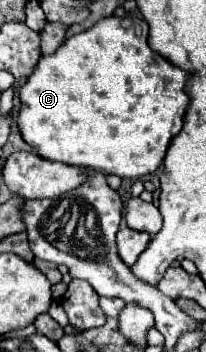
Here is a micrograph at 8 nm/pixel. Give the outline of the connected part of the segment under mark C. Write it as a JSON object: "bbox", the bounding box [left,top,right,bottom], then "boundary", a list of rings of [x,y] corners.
{"bbox":[18,16,188,178],"boundary":[[[110,16],[110,18],[96,22],[90,30],[70,36],[54,54],[40,56],[36,68],[32,70],[32,74],[26,78],[26,82],[20,88],[20,102],[22,104],[20,104],[20,112],[18,112],[18,128],[20,128],[24,142],[30,144],[32,148],[36,148],[38,156],[52,160],[52,162],[86,166],[86,168],[100,170],[104,174],[118,174],[120,178],[138,178],[138,176],[152,174],[162,164],[162,160],[166,156],[166,148],[170,144],[170,138],[174,138],[182,130],[182,118],[184,118],[184,112],[188,108],[188,96],[184,92],[184,84],[188,80],[188,74],[184,70],[172,66],[160,54],[152,52],[146,38],[148,38],[148,24],[144,20],[134,18],[134,16],[126,16],[124,20],[118,16]]]}

